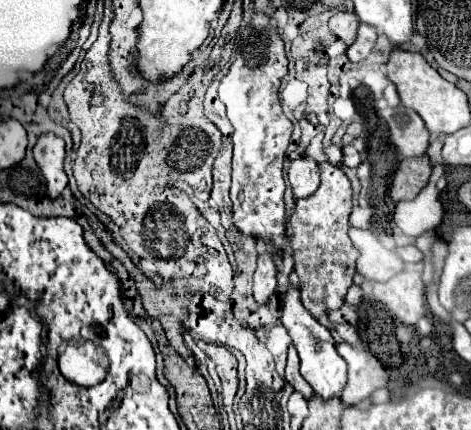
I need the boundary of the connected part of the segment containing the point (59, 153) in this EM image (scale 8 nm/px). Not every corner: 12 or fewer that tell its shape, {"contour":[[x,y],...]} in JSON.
{"contour":[[41,134],[33,156],[51,198],[61,196],[69,178],[63,168],[65,142]]}

